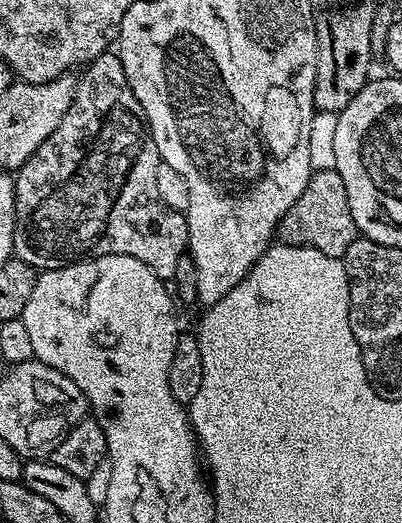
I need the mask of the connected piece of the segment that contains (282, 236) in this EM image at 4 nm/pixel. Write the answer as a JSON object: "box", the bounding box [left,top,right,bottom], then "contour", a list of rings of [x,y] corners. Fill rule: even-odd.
{"box":[276,168,359,257],"contour":[[[328,168],[314,172],[307,182],[307,190],[299,194],[299,202],[283,214],[277,224],[276,239],[283,244],[314,248],[328,256],[344,257],[347,246],[359,239],[355,218],[351,218],[351,206],[347,206],[347,186],[336,170]]]}

